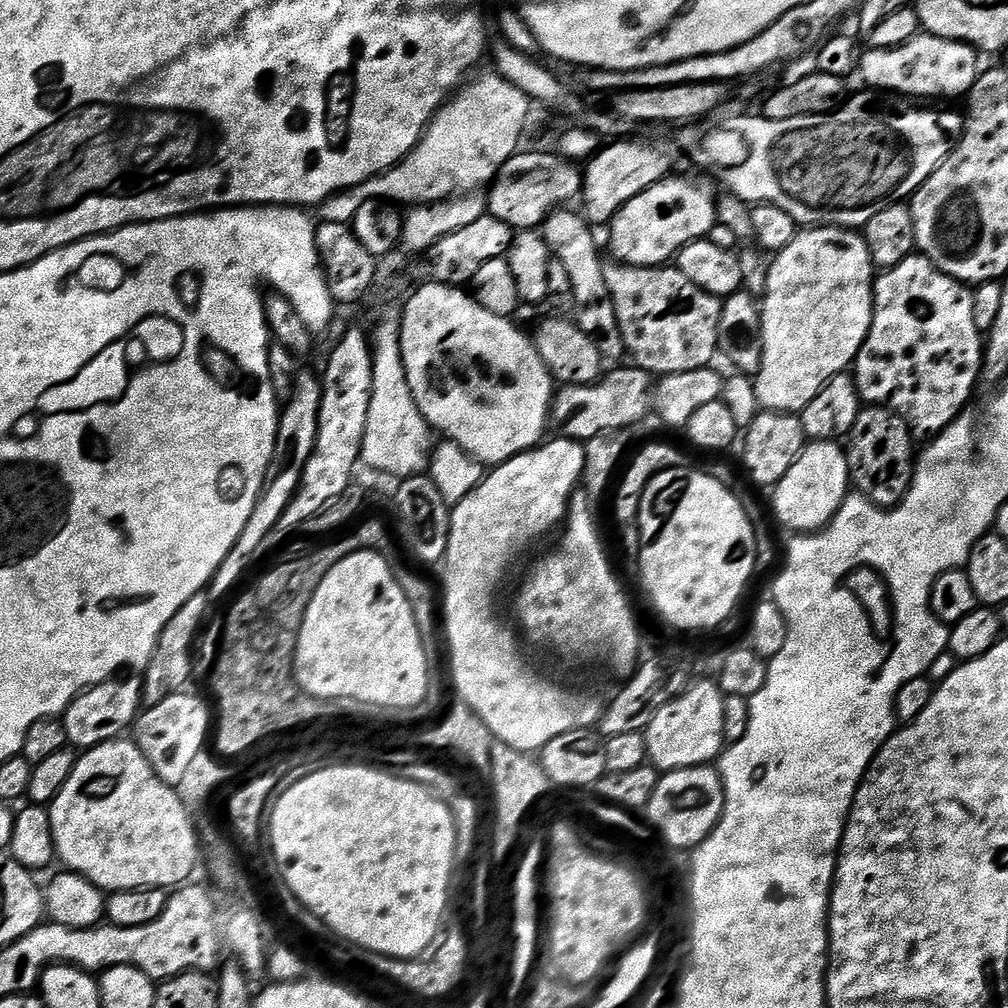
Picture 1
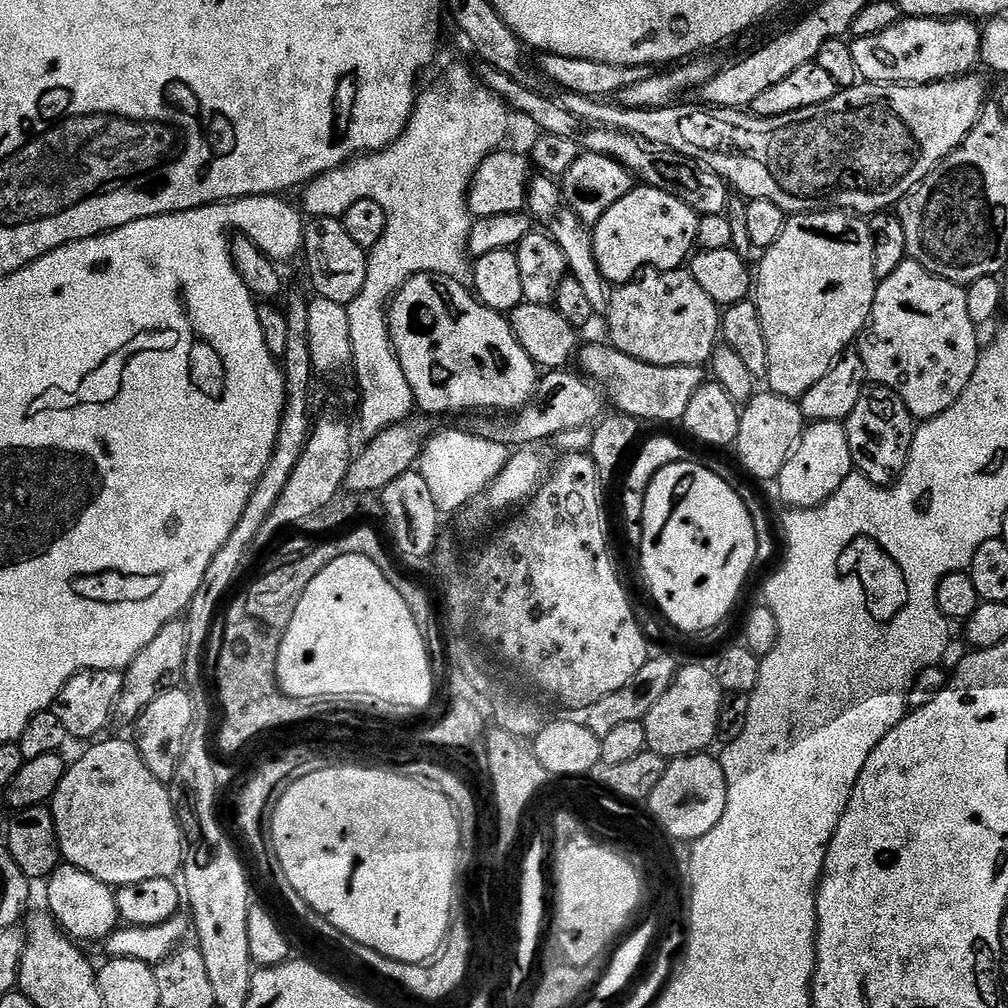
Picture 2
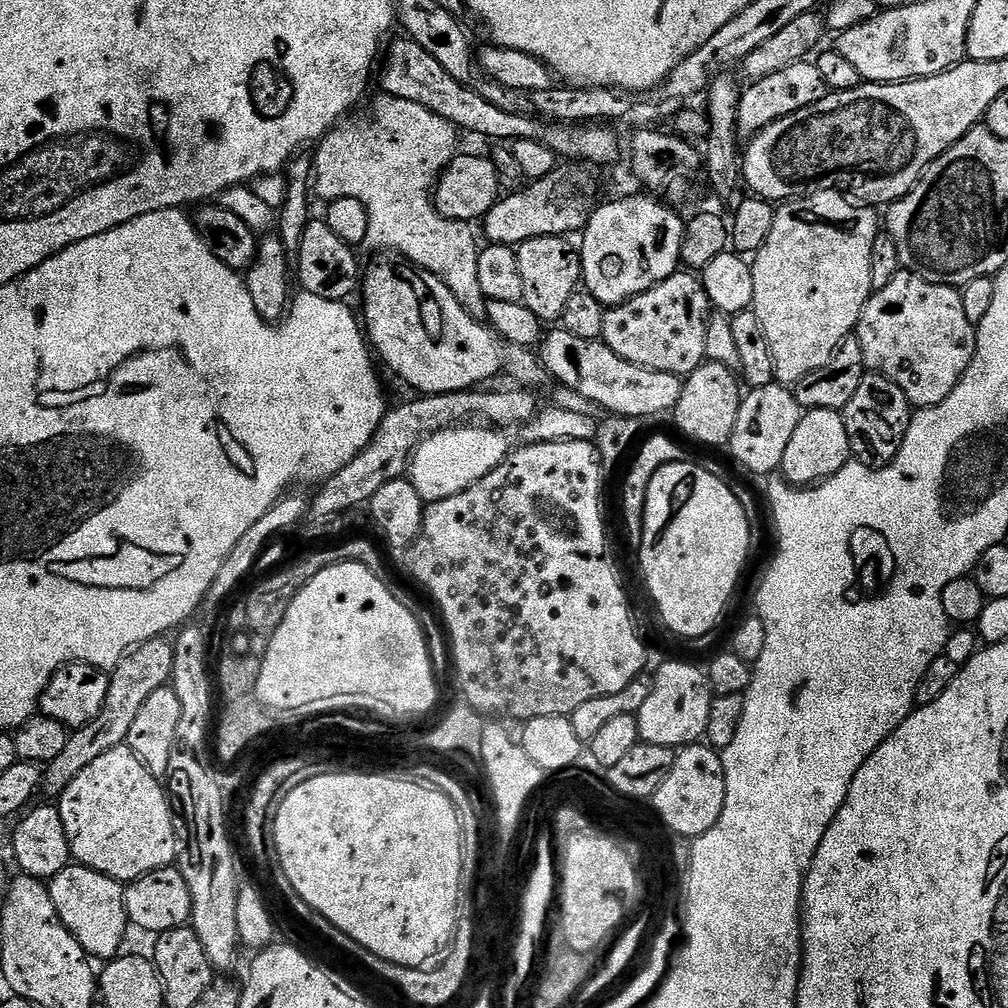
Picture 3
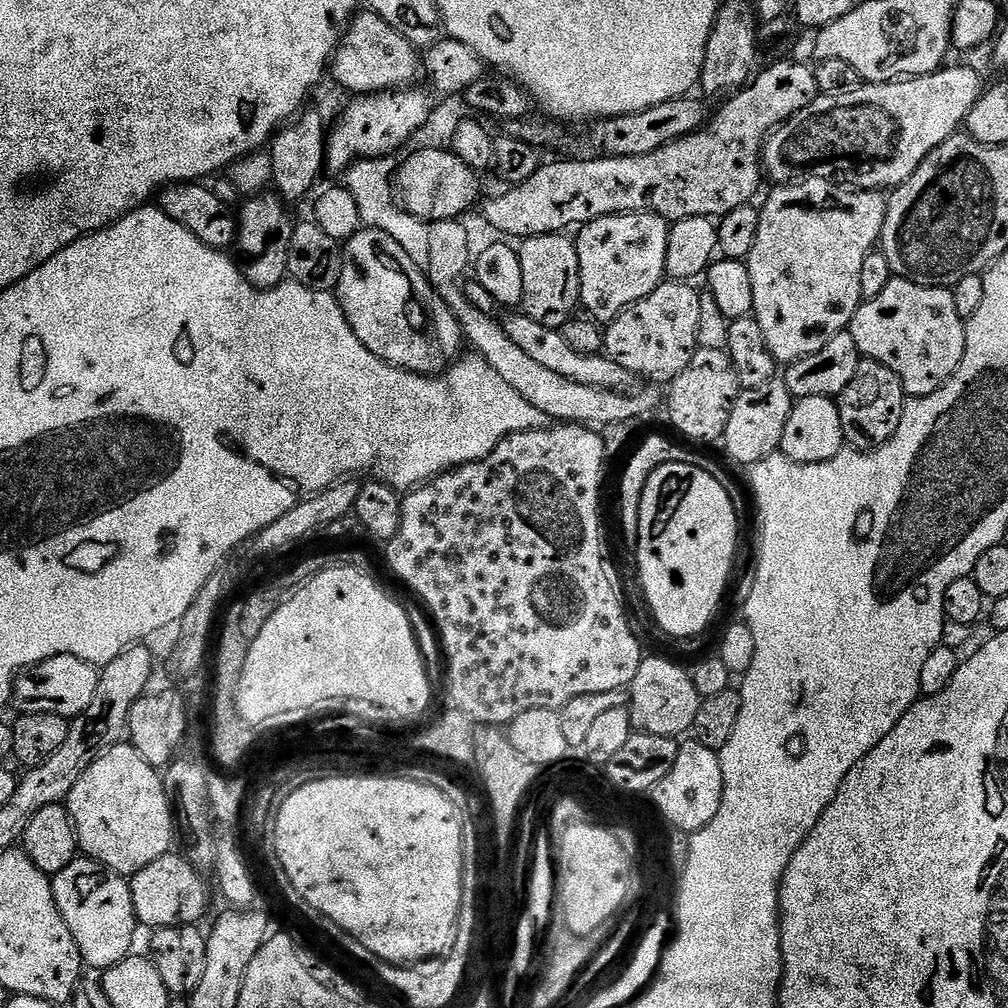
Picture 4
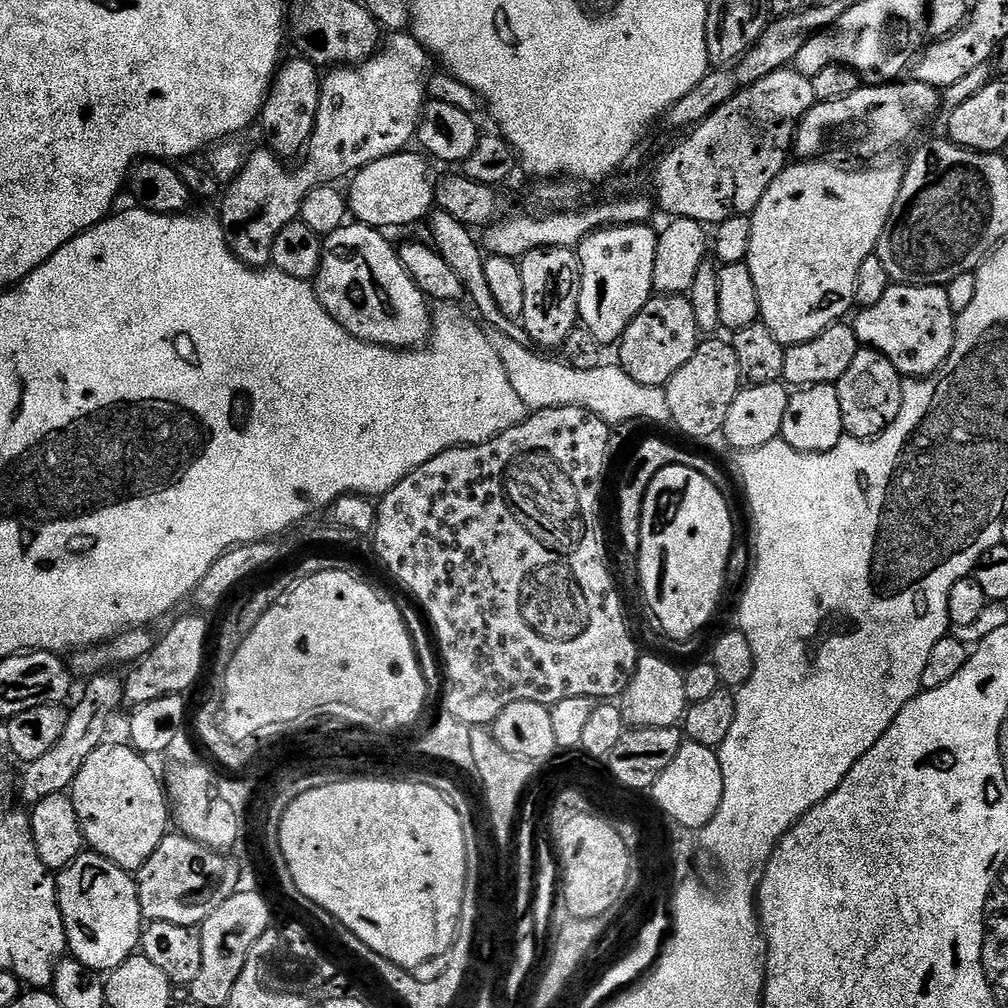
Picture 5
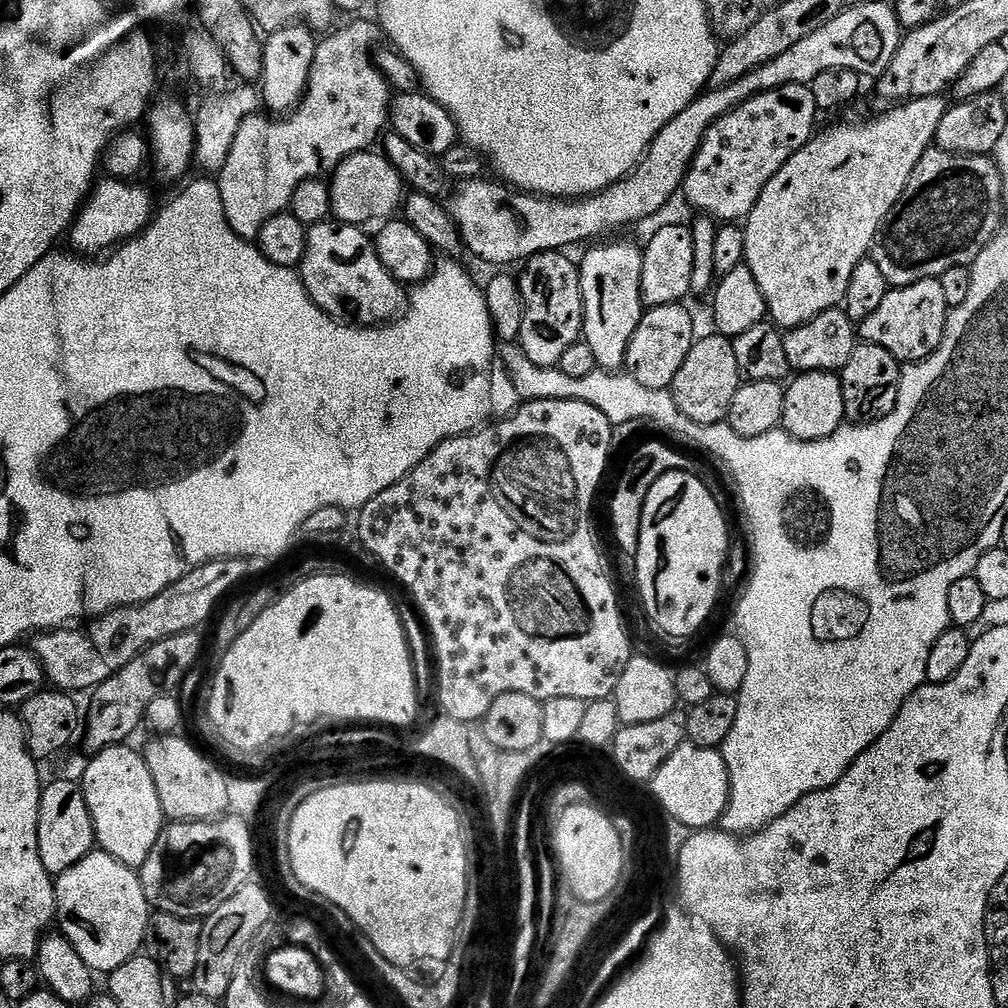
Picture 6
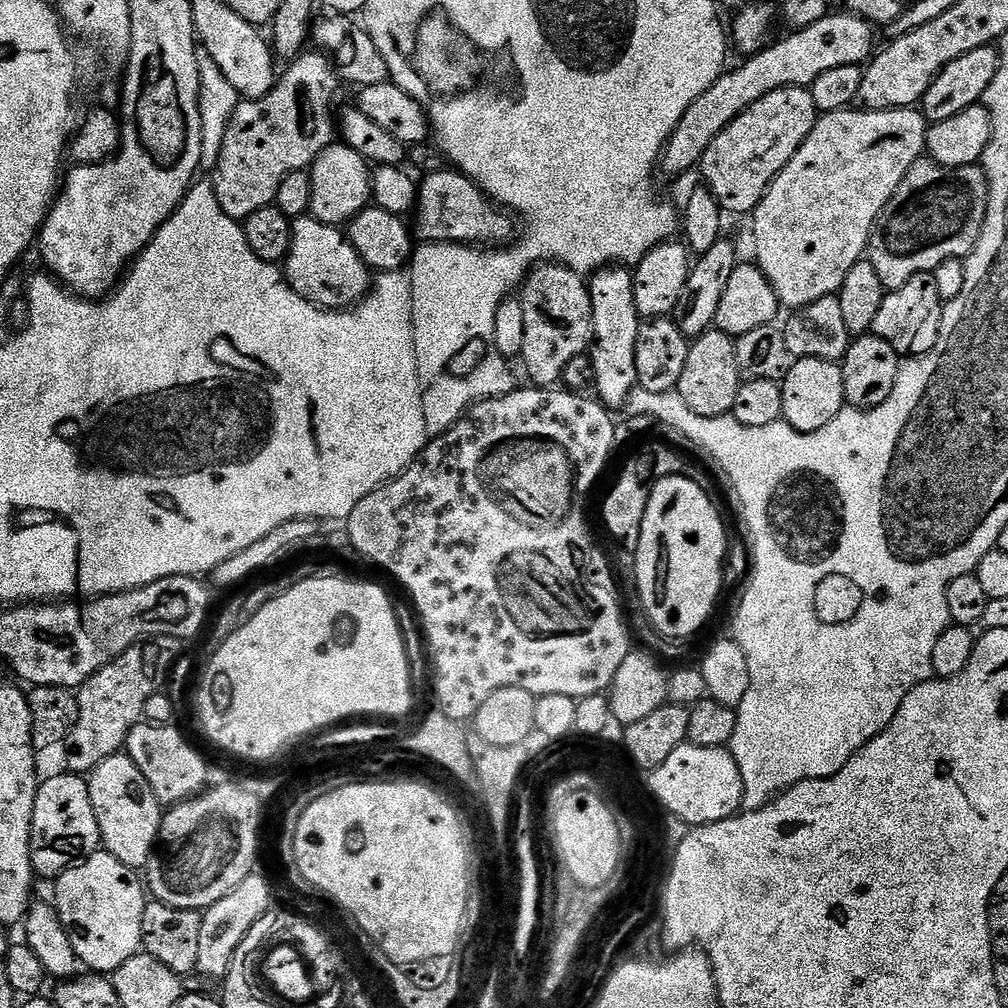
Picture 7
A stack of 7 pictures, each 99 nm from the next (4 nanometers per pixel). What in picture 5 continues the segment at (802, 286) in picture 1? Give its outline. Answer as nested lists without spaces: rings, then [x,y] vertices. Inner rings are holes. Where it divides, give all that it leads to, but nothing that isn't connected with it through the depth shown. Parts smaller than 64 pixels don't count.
[[[827,159],[806,160],[803,162],[792,162],[785,166],[770,182],[770,190],[762,194],[762,202],[751,214],[752,229],[750,230],[750,250],[748,251],[747,265],[751,276],[754,278],[754,286],[758,290],[758,306],[760,307],[760,320],[778,338],[778,342],[785,346],[810,342],[810,338],[818,338],[822,330],[826,330],[832,324],[841,323],[848,311],[853,311],[856,299],[854,298],[854,282],[858,278],[858,269],[862,262],[873,255],[876,244],[880,241],[882,230],[890,218],[890,210],[894,210],[894,202],[898,202],[898,190],[902,179],[901,169],[896,168],[868,168],[865,172],[843,172],[832,164],[827,164]]]

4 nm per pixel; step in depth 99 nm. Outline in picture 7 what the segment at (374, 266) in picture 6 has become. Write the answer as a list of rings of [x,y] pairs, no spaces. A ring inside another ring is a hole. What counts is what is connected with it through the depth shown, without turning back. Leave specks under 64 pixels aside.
[[[310,214],[292,220],[292,241],[288,257],[282,262],[282,271],[288,285],[306,302],[318,304],[325,310],[347,310],[360,303],[370,291],[370,269],[362,262],[358,250],[348,241],[347,235],[335,224],[318,222]]]

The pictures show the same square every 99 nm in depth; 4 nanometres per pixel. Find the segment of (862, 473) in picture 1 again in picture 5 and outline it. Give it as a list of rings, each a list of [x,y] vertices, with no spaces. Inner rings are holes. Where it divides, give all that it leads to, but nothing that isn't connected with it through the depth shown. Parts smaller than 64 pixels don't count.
[[[861,346],[846,374],[842,374],[842,378],[835,383],[845,433],[854,440],[873,440],[875,436],[882,435],[890,422],[898,418],[898,410],[902,410],[903,385],[904,380],[900,372],[894,370],[894,362],[890,362],[890,358]]]

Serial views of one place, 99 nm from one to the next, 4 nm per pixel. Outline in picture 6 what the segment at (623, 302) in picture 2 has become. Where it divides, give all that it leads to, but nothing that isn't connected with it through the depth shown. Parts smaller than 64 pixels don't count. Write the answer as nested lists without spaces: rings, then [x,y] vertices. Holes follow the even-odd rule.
[[[679,303],[648,308],[638,322],[638,330],[634,330],[634,338],[630,338],[624,368],[627,375],[638,378],[638,382],[649,390],[671,389],[682,362],[686,362],[686,357],[697,342],[696,320],[691,310],[684,307],[688,306]]]

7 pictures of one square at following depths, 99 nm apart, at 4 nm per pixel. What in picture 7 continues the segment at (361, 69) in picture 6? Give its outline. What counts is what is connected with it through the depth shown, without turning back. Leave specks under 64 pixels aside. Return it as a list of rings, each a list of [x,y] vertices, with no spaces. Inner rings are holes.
[[[305,50],[287,65],[288,68],[283,69],[282,75],[277,79],[276,84],[272,88],[270,94],[266,94],[257,100],[241,99],[237,108],[233,112],[233,116],[226,126],[225,140],[222,142],[221,156],[217,160],[216,169],[214,171],[214,194],[218,198],[218,206],[222,206],[222,210],[226,210],[226,214],[230,214],[230,218],[238,221],[244,221],[250,214],[254,214],[254,210],[262,210],[275,205],[276,195],[278,194],[278,186],[282,182],[282,178],[286,178],[286,174],[294,174],[311,169],[312,164],[318,158],[318,154],[322,154],[338,136],[338,116],[334,111],[332,113],[332,99],[336,96],[336,84],[338,85],[338,76],[334,71],[334,65],[325,53],[319,50]]]

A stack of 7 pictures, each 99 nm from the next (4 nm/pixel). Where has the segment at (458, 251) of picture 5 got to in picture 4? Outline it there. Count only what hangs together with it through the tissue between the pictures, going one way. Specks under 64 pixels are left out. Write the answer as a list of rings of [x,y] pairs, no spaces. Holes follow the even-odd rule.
[[[508,314],[505,320],[502,320],[502,327],[506,338],[514,342],[523,352],[534,358],[538,366],[543,366],[554,374],[562,374],[562,378],[570,378],[570,382],[582,382],[582,386],[598,386],[599,388],[611,388],[614,392],[628,392],[635,384],[638,384],[638,378],[630,374],[630,370],[622,370],[618,362],[614,362],[609,356],[594,354],[582,354],[566,342],[563,331],[542,326],[534,322],[534,318],[523,314]]]

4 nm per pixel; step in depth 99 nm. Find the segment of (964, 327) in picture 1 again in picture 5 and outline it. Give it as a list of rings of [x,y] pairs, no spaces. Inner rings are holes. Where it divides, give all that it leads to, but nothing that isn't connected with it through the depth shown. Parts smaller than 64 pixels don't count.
[[[893,283],[877,304],[859,309],[855,316],[854,327],[861,345],[890,358],[890,362],[894,362],[894,370],[898,370],[904,378],[923,378],[934,375],[944,365],[954,346],[957,313],[950,310],[947,287],[938,284]]]

